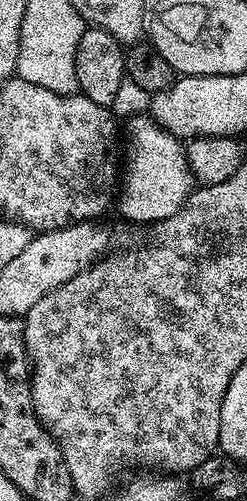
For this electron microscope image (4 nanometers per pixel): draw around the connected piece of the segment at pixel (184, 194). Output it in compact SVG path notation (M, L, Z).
M133 116L128 125L129 139L125 141L117 205L119 201L119 209L125 218L151 225L171 217L183 206L193 191L194 175L189 168L184 144L165 132L150 116Z

